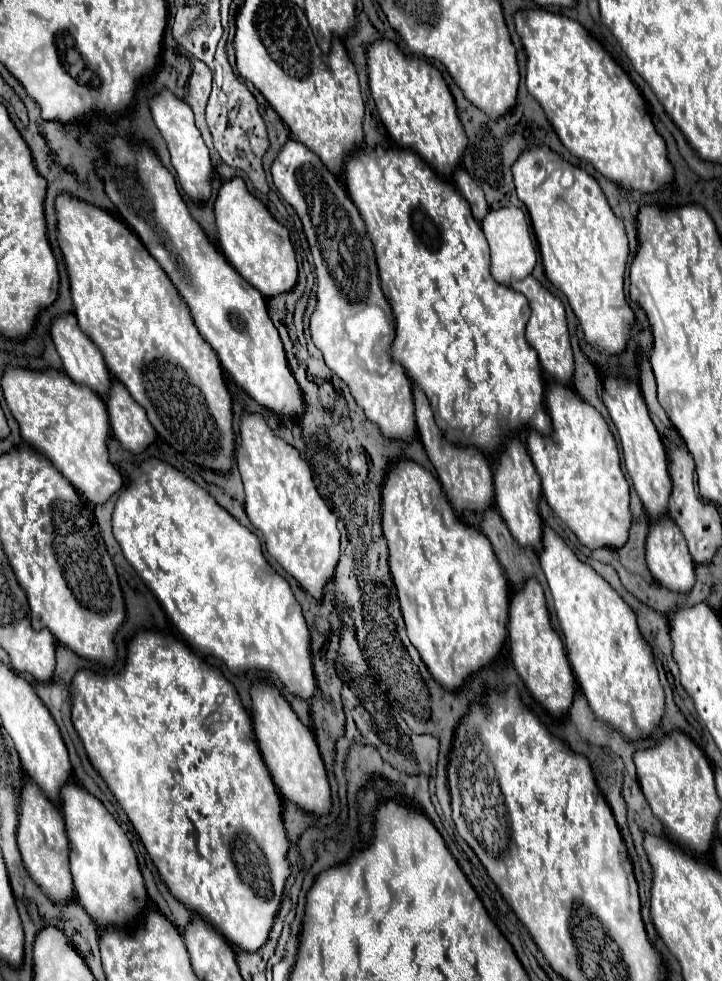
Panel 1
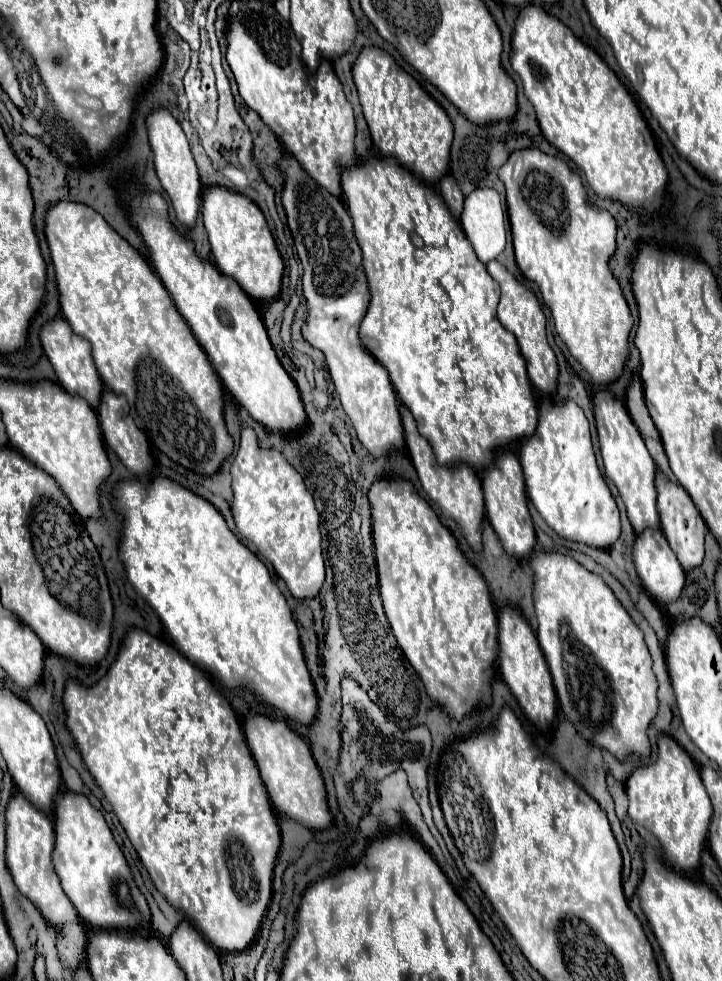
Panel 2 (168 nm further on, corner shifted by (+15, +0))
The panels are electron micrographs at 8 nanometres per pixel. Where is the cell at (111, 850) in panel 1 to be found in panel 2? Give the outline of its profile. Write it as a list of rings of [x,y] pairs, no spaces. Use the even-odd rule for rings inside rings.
[[[59,794],[55,804],[55,834],[55,870],[65,894],[87,924],[107,930],[151,928],[147,900],[135,886],[131,870],[103,814],[91,806],[85,794]]]

